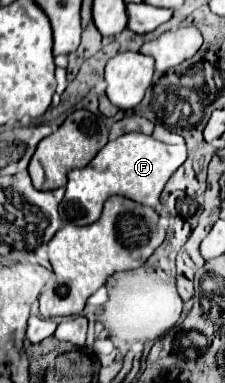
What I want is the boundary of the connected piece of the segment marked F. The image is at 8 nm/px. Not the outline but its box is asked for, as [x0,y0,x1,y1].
[59,131,187,225]

